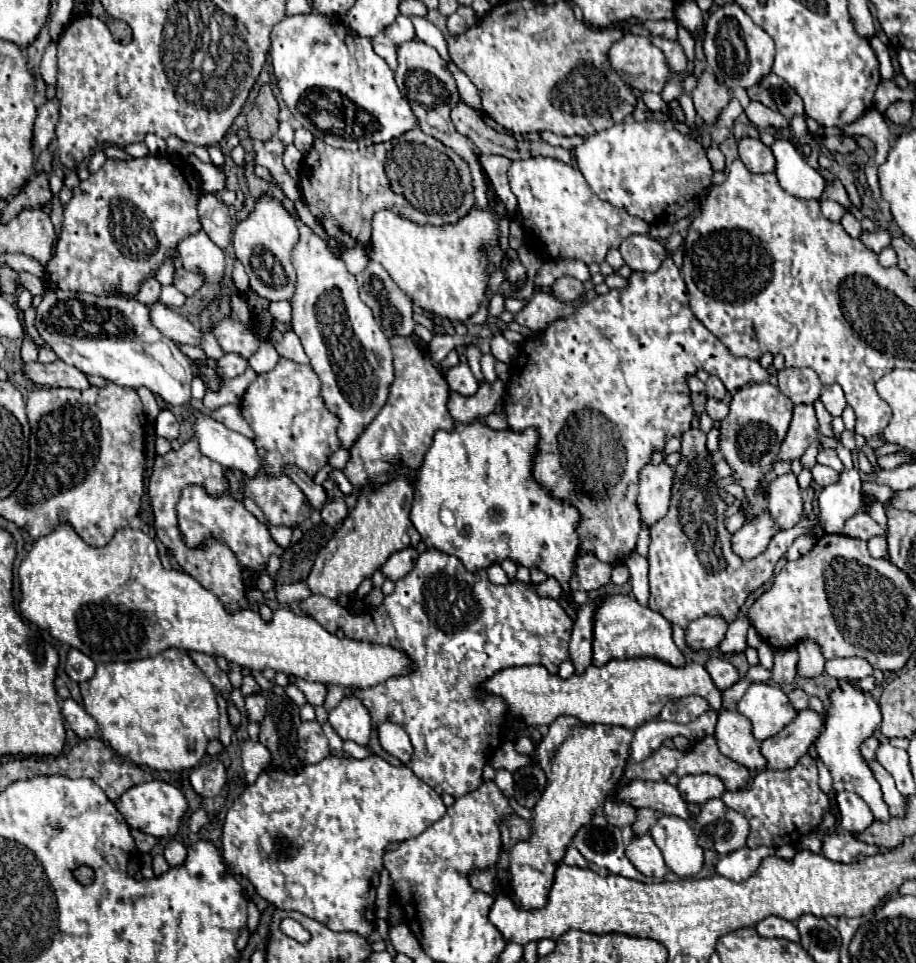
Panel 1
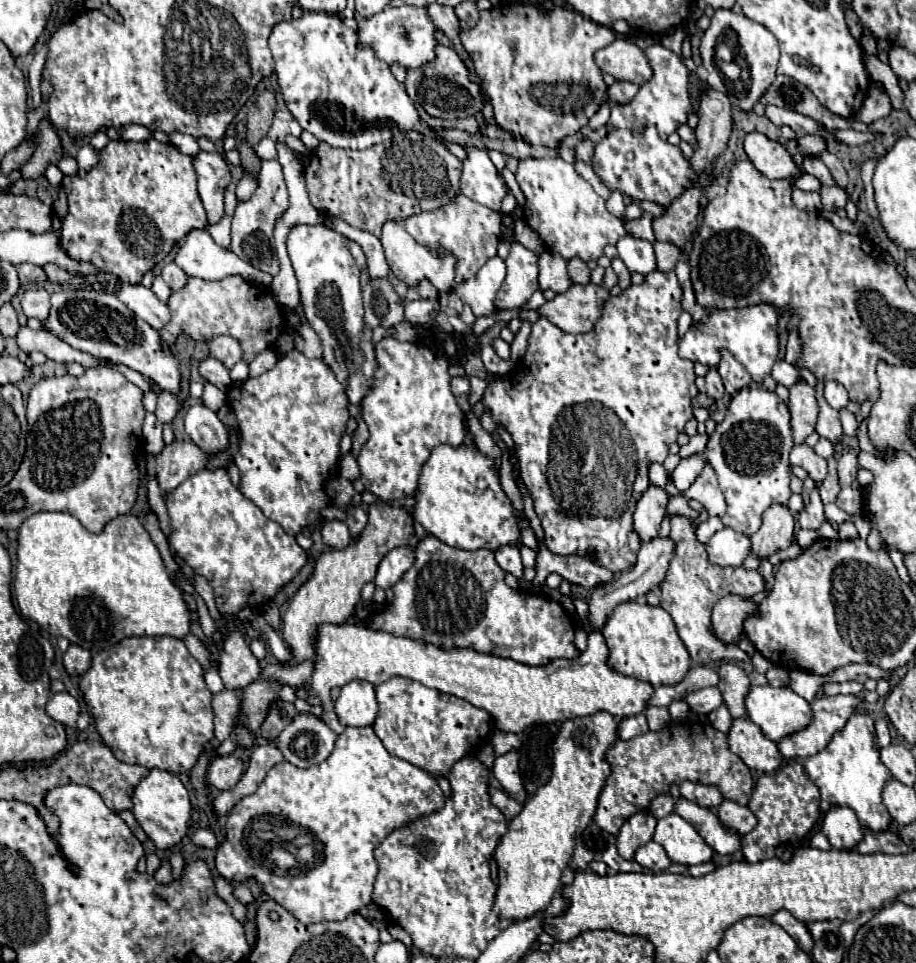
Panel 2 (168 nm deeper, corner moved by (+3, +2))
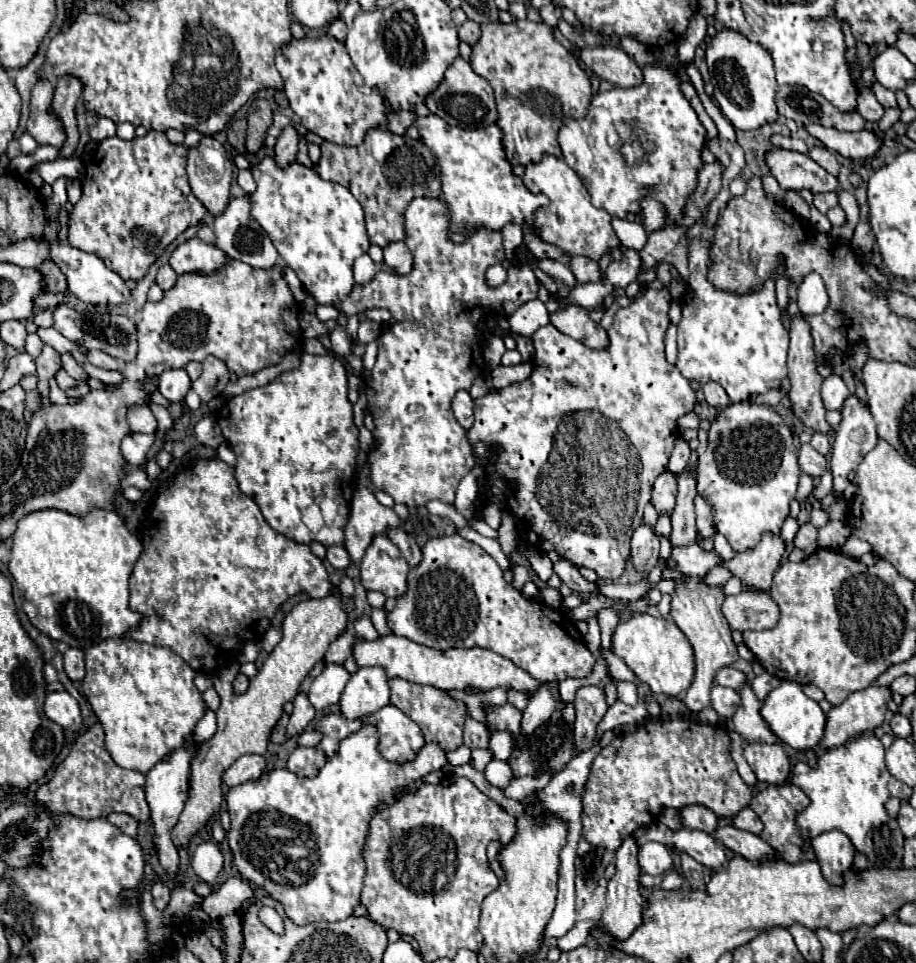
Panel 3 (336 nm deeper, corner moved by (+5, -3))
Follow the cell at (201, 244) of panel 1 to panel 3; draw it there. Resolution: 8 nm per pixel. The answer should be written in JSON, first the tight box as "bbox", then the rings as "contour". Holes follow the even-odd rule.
{"bbox":[169,238,227,274],"contour":[[[191,238],[175,248],[175,252],[169,258],[169,264],[177,274],[187,274],[187,272],[209,274],[221,268],[225,260],[227,260],[225,252],[221,252],[217,246],[205,244],[199,238]]]}

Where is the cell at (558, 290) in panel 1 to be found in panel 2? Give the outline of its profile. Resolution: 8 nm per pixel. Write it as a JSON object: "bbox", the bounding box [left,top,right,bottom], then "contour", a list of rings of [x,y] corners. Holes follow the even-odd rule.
{"bbox":[567,259,591,285],"contour":[[[571,259],[567,263],[567,271],[569,271],[569,279],[573,285],[587,285],[591,281],[591,271],[587,263],[581,259]]]}

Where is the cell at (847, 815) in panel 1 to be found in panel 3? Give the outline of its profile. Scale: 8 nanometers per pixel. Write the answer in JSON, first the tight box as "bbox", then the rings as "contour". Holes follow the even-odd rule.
{"bbox":[811,832,853,886],"contour":[[[825,832],[811,842],[815,850],[815,860],[821,866],[825,880],[831,886],[841,886],[845,872],[853,864],[853,846],[843,832]]]}

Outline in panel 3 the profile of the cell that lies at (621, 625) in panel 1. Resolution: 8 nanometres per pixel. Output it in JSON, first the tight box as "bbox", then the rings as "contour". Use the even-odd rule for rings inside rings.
{"bbox":[611,614,695,696],"contour":[[[635,614],[631,620],[621,622],[613,634],[611,650],[623,658],[635,676],[657,696],[681,696],[695,678],[695,658],[687,636],[675,622],[669,622],[663,616]]]}

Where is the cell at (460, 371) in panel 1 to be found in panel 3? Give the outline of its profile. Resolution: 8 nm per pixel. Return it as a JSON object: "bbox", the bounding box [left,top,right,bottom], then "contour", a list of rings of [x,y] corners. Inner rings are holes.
{"bbox":[453,390,473,430],"contour":[[[465,390],[457,392],[457,396],[453,398],[453,412],[455,412],[457,422],[465,430],[469,430],[473,426],[473,398],[469,396],[469,392],[465,392]]]}

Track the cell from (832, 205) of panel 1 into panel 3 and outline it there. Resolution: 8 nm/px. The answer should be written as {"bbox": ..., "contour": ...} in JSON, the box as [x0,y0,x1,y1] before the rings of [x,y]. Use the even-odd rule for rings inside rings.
{"bbox":[813,192,839,214],"contour":[[[825,192],[825,194],[815,194],[815,200],[813,200],[813,204],[825,214],[829,208],[833,208],[833,206],[837,206],[839,202],[837,202],[837,192]]]}

